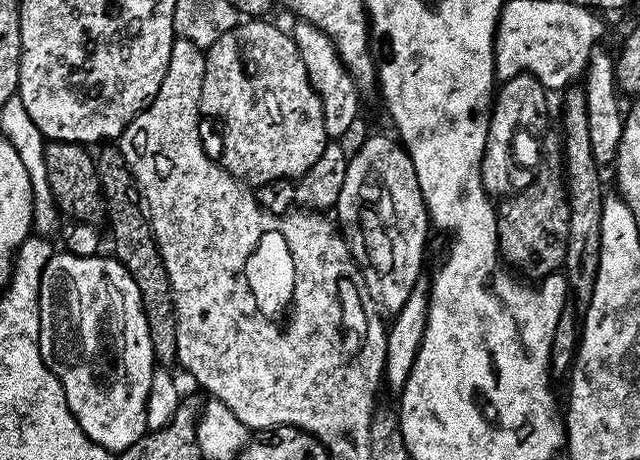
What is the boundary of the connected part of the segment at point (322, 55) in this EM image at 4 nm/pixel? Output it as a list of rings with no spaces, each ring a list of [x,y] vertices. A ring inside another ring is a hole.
[[[300,20],[293,36],[301,51],[301,59],[305,59],[305,71],[309,71],[309,79],[321,99],[321,107],[325,111],[325,131],[328,138],[343,139],[351,133],[351,128],[359,121],[359,100],[361,94],[353,75],[345,67],[333,39],[325,35],[317,27],[307,21]]]

